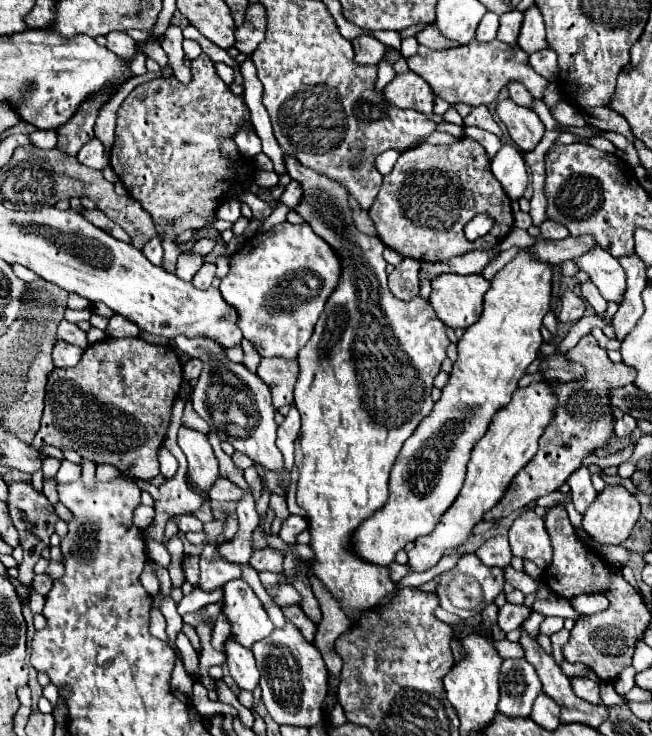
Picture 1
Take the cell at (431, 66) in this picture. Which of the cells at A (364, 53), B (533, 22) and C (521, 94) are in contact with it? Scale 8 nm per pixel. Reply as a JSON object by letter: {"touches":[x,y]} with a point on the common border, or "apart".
{"A":"apart","B":{"touches":[522,49]},"C":{"touches":[524,86]}}

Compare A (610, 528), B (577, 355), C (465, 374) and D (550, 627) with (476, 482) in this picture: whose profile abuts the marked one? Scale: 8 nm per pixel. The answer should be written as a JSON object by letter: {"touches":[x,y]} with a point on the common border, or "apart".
{"A":"apart","B":{"touches":[533,456]},"C":{"touches":[466,466]},"D":"apart"}

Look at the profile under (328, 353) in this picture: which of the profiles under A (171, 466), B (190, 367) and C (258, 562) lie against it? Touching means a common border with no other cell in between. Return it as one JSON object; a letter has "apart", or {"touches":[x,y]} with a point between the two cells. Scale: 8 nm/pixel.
{"A":"apart","B":"apart","C":"apart"}

